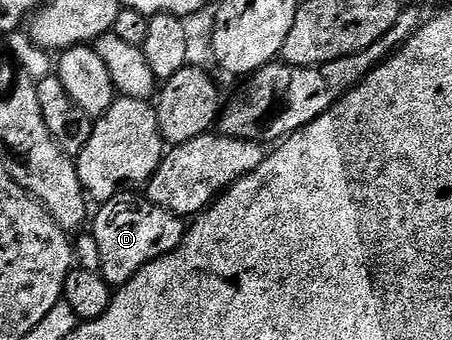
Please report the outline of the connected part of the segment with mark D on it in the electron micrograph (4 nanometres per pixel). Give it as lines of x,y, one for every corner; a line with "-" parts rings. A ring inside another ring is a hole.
123,197
118,201
102,204
96,215
94,212
93,222
90,224
92,227
89,227
90,234
97,241
97,250
101,253
101,265
98,272
112,289
118,289
128,283
139,270
149,265
149,261
157,261
157,257
165,257
173,253
183,244
183,237
188,228
188,224
180,216
175,215
169,209
161,209
161,205
153,205
145,197
127,198

